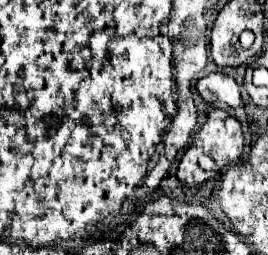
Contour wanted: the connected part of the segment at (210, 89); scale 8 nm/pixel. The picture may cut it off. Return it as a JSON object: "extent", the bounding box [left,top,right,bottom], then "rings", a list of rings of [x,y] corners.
{"extent":[196,72,240,108],"rings":[[[220,72],[210,74],[196,84],[196,90],[204,102],[210,102],[210,104],[220,102],[230,108],[240,106],[240,88],[232,76],[226,76]]]}

